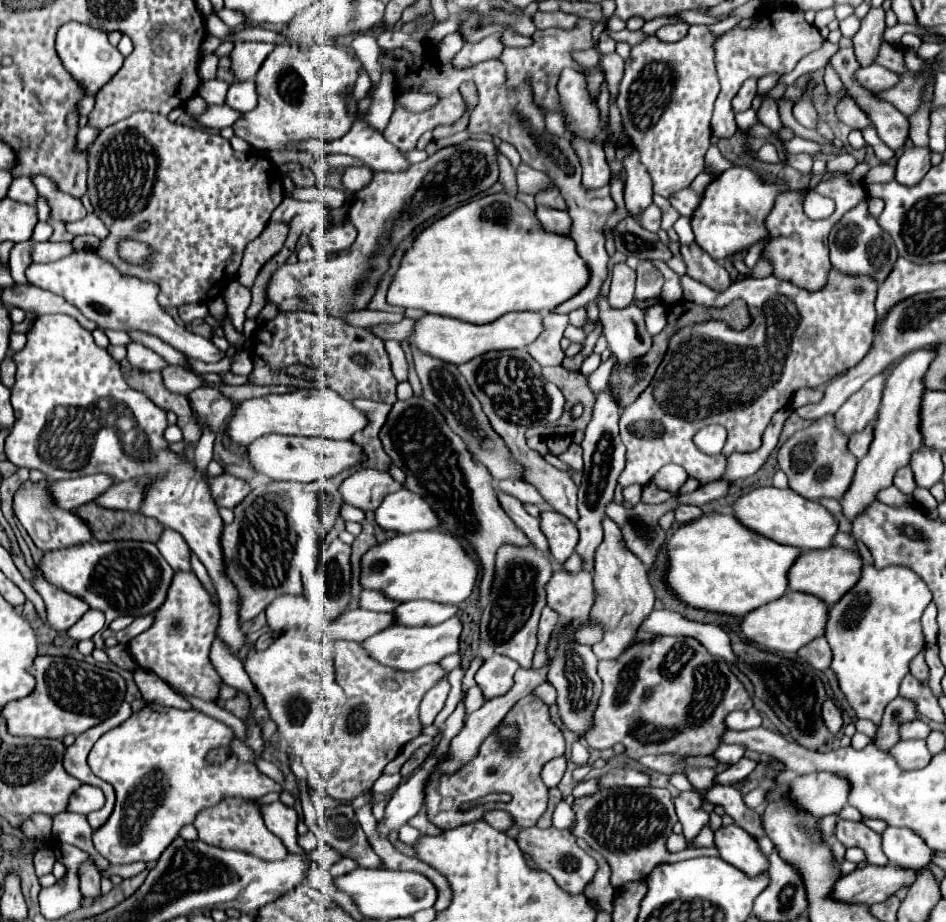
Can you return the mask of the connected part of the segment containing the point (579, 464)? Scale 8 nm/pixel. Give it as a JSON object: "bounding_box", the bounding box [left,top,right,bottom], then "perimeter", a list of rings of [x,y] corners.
{"bounding_box":[559,444,583,470],"perimeter":[[[571,444],[559,458],[561,458],[563,462],[571,464],[573,470],[583,470],[583,458],[581,458],[581,454],[583,454],[581,446],[579,446],[579,444]]]}

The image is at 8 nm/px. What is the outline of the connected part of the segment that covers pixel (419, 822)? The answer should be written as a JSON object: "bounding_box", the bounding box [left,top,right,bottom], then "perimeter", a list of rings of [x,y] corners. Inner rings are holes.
{"bounding_box":[407,808,443,836],"perimeter":[[[421,808],[421,810],[417,812],[417,816],[413,816],[407,824],[413,826],[413,828],[417,828],[417,830],[419,830],[421,834],[425,834],[425,836],[439,836],[439,834],[443,834],[441,828],[433,826],[433,824],[427,820],[427,810],[425,810],[425,808]]]}

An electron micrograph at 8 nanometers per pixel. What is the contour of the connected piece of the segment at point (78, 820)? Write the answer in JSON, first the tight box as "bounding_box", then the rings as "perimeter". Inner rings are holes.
{"bounding_box":[53,812,111,870],"perimeter":[[[61,812],[53,818],[53,838],[57,842],[73,844],[87,852],[95,864],[99,864],[101,870],[107,870],[111,864],[93,848],[93,828],[87,824],[87,818],[83,814],[73,814],[73,812]]]}

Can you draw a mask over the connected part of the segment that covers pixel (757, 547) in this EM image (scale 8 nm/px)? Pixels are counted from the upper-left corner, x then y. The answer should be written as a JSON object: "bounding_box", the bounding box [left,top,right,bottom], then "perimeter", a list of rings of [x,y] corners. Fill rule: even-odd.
{"bounding_box":[665,514,803,616],"perimeter":[[[703,514],[699,520],[691,524],[683,524],[667,540],[665,550],[669,556],[667,584],[671,592],[693,608],[725,612],[731,616],[745,616],[763,604],[779,600],[789,590],[787,572],[803,552],[801,548],[779,544],[767,536],[749,530],[733,514]]]}

